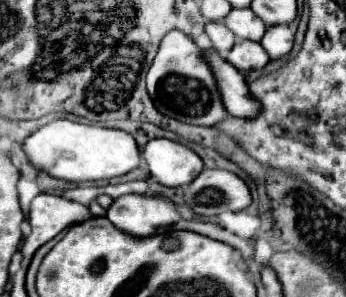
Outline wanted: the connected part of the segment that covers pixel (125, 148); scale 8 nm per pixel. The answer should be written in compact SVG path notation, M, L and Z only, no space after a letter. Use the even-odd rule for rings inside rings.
M54 120L24 140L24 152L38 172L68 182L106 180L140 166L140 150L134 138L122 130L86 126L70 120Z

